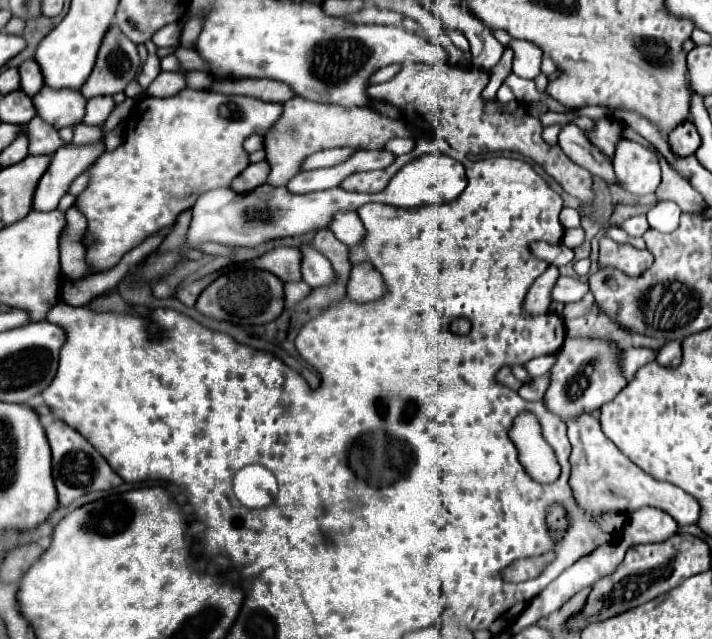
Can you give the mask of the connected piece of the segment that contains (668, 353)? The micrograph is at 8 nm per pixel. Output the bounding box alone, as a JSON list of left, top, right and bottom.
[657,340,681,366]

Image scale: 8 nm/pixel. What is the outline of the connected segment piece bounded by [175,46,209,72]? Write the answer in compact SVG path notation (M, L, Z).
M179 46L177 50L175 50L175 56L179 58L179 62L181 62L181 68L185 70L185 72L191 72L191 70L209 70L207 68L207 64L201 60L201 56L197 56L197 52L193 50L193 48L183 48L183 46Z

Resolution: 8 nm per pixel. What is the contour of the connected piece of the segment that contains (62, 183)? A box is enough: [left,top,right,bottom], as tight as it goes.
[33,140,105,210]

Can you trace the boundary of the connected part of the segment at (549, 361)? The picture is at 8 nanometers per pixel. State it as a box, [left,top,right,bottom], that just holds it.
[525,354,555,378]

